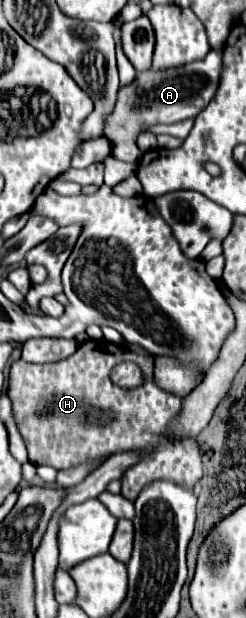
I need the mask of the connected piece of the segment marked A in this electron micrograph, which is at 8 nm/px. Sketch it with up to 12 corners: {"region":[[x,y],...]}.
{"region":[[221,51],[147,69],[119,89],[105,139],[137,163],[149,125],[197,117],[213,99]]}

